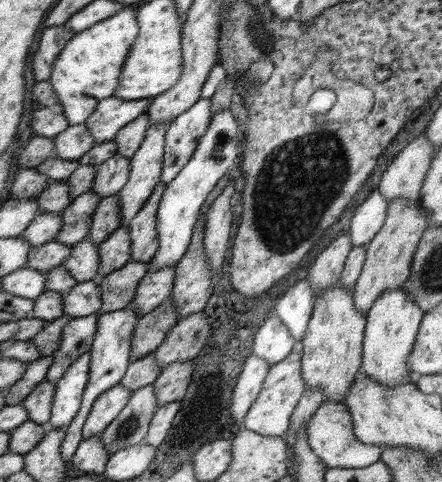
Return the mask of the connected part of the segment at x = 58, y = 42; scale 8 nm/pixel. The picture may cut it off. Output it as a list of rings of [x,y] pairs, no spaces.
[[[65,25],[44,27],[43,33],[39,35],[39,49],[33,53],[31,61],[35,81],[49,80],[57,56],[73,36],[73,30]]]

